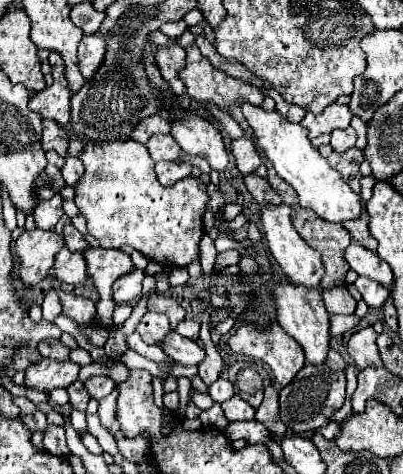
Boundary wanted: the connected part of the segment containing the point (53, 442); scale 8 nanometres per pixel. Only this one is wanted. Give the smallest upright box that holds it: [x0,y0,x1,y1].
[44,425,70,457]

